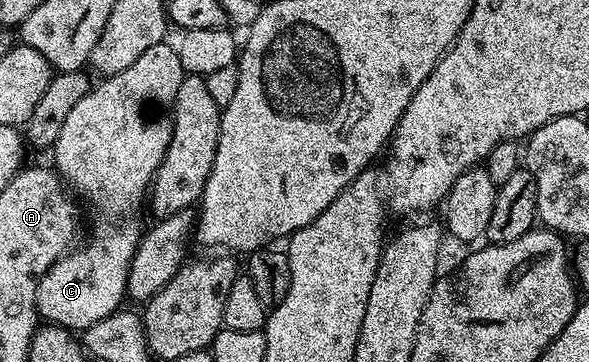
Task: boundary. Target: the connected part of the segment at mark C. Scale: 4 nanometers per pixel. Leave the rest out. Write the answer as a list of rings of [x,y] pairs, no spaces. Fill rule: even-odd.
[[[168,43],[155,45],[142,51],[126,71],[103,78],[85,97],[78,99],[66,123],[62,123],[62,131],[58,131],[58,139],[50,150],[50,156],[56,160],[54,168],[61,181],[81,202],[88,201],[96,222],[92,225],[92,238],[84,246],[81,244],[59,257],[38,283],[35,312],[41,313],[45,322],[60,325],[63,329],[83,331],[117,312],[123,306],[120,304],[126,301],[130,263],[142,236],[142,225],[136,220],[140,217],[140,208],[143,205],[145,208],[145,198],[149,196],[152,181],[170,147],[172,106],[176,104],[178,83],[182,83],[184,76],[175,48]]]

